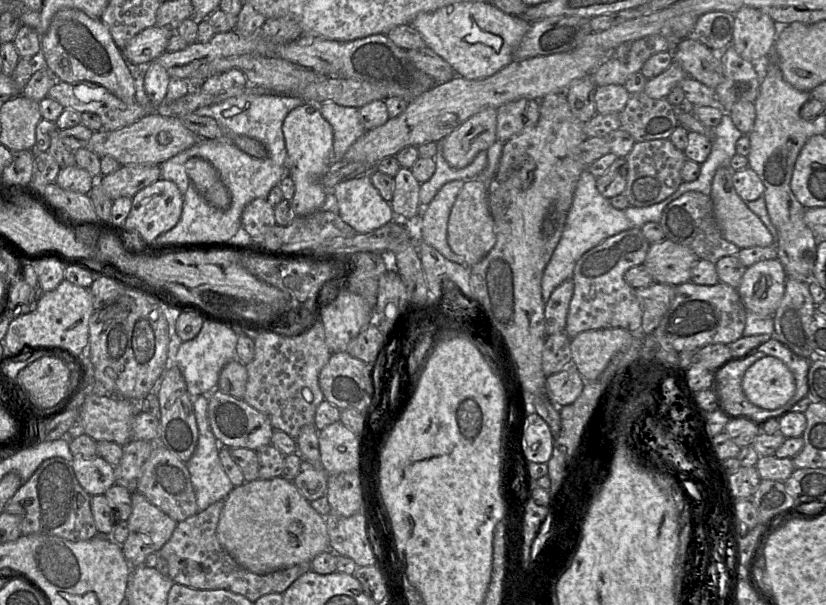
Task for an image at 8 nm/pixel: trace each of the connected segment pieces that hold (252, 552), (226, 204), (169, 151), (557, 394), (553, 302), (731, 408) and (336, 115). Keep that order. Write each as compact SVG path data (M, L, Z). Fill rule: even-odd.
M283 477L257 479L234 487L224 499L216 533L223 549L255 574L311 563L318 554L330 550L325 518L312 508L293 481Z
M192 157L186 161L184 167L190 182L209 205L219 210L227 210L230 207L230 191L222 183L210 161Z
M149 112L135 123L123 128L93 132L86 148L98 155L111 156L123 165L160 165L193 146L198 137L187 129L179 117L166 112Z
M573 359L563 369L546 378L546 394L550 401L558 406L573 403L584 388L584 379Z
M572 279L557 286L545 305L546 338L554 333L565 332L569 304L574 291Z
M757 351L744 360L726 365L716 374L715 388L720 396L721 405L727 413L742 415L752 419L755 423L760 423L767 417L778 415L786 410L783 407L776 410L762 409L752 404L744 394L742 381L745 372L765 356L767 355Z
M322 102L318 107L333 129L332 163L339 162L348 148L366 131L359 108L342 106L335 102Z

